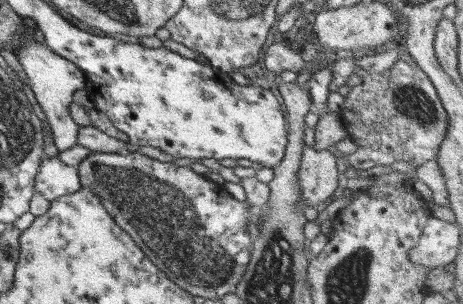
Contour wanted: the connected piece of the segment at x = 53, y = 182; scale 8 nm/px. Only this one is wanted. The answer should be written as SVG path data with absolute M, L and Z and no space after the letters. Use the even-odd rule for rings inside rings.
M57 157L39 161L33 191L38 192L45 200L51 202L60 196L74 194L80 187L75 167L61 164Z

